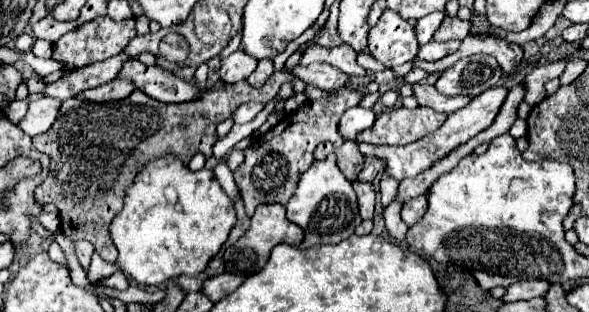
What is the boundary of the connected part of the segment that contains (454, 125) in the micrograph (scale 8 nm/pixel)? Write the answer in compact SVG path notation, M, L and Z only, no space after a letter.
M492 88L492 90L486 90L484 94L476 96L468 106L464 106L464 110L458 110L456 114L450 114L448 120L434 132L434 134L428 134L424 138L420 138L418 142L412 142L412 144L406 144L406 146L372 146L372 144L358 144L360 146L360 152L364 156L368 154L376 154L380 158L386 158L386 170L396 178L396 180L404 180L404 178L414 178L418 176L420 172L428 170L434 162L438 162L440 158L448 156L452 150L456 150L458 146L462 146L464 142L468 142L470 138L474 138L478 132L486 130L496 114L500 112L500 106L506 98L506 88Z

